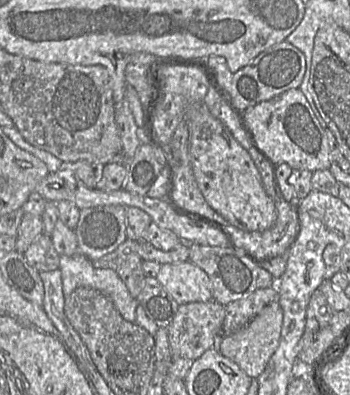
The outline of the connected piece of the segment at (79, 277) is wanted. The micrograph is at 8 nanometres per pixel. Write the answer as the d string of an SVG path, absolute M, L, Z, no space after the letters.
M83 254L61 256L58 269L61 271L64 297L69 296L78 287L94 288L111 299L115 308L125 320L135 323L136 309L139 303L130 295L126 285L114 270L94 267L91 260Z

